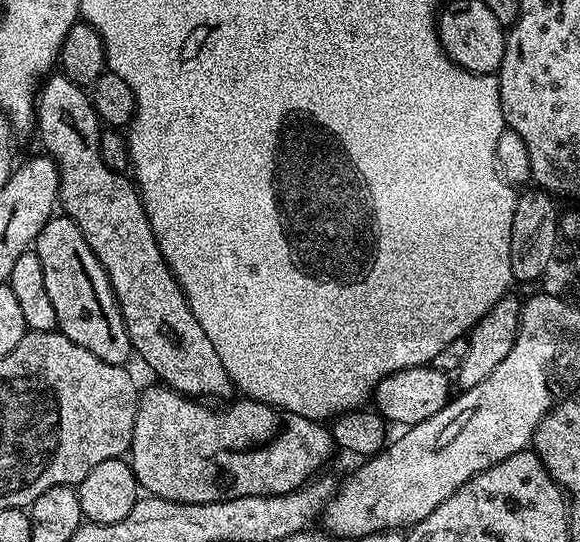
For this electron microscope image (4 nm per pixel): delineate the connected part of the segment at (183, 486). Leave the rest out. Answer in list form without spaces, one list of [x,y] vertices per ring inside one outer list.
[[[164,385],[149,387],[140,392],[137,401],[137,412],[135,413],[135,429],[133,430],[133,440],[127,452],[128,462],[131,464],[137,486],[142,492],[150,496],[166,498],[167,501],[183,503],[201,503],[227,501],[235,497],[251,497],[252,495],[279,495],[289,494],[292,491],[299,490],[300,487],[308,483],[314,476],[322,470],[320,468],[332,457],[335,452],[332,430],[324,422],[307,417],[299,417],[299,413],[284,411],[282,407],[272,407],[266,403],[260,403],[258,399],[248,397],[237,397],[224,405],[210,405],[197,397],[181,395],[177,391]]]

